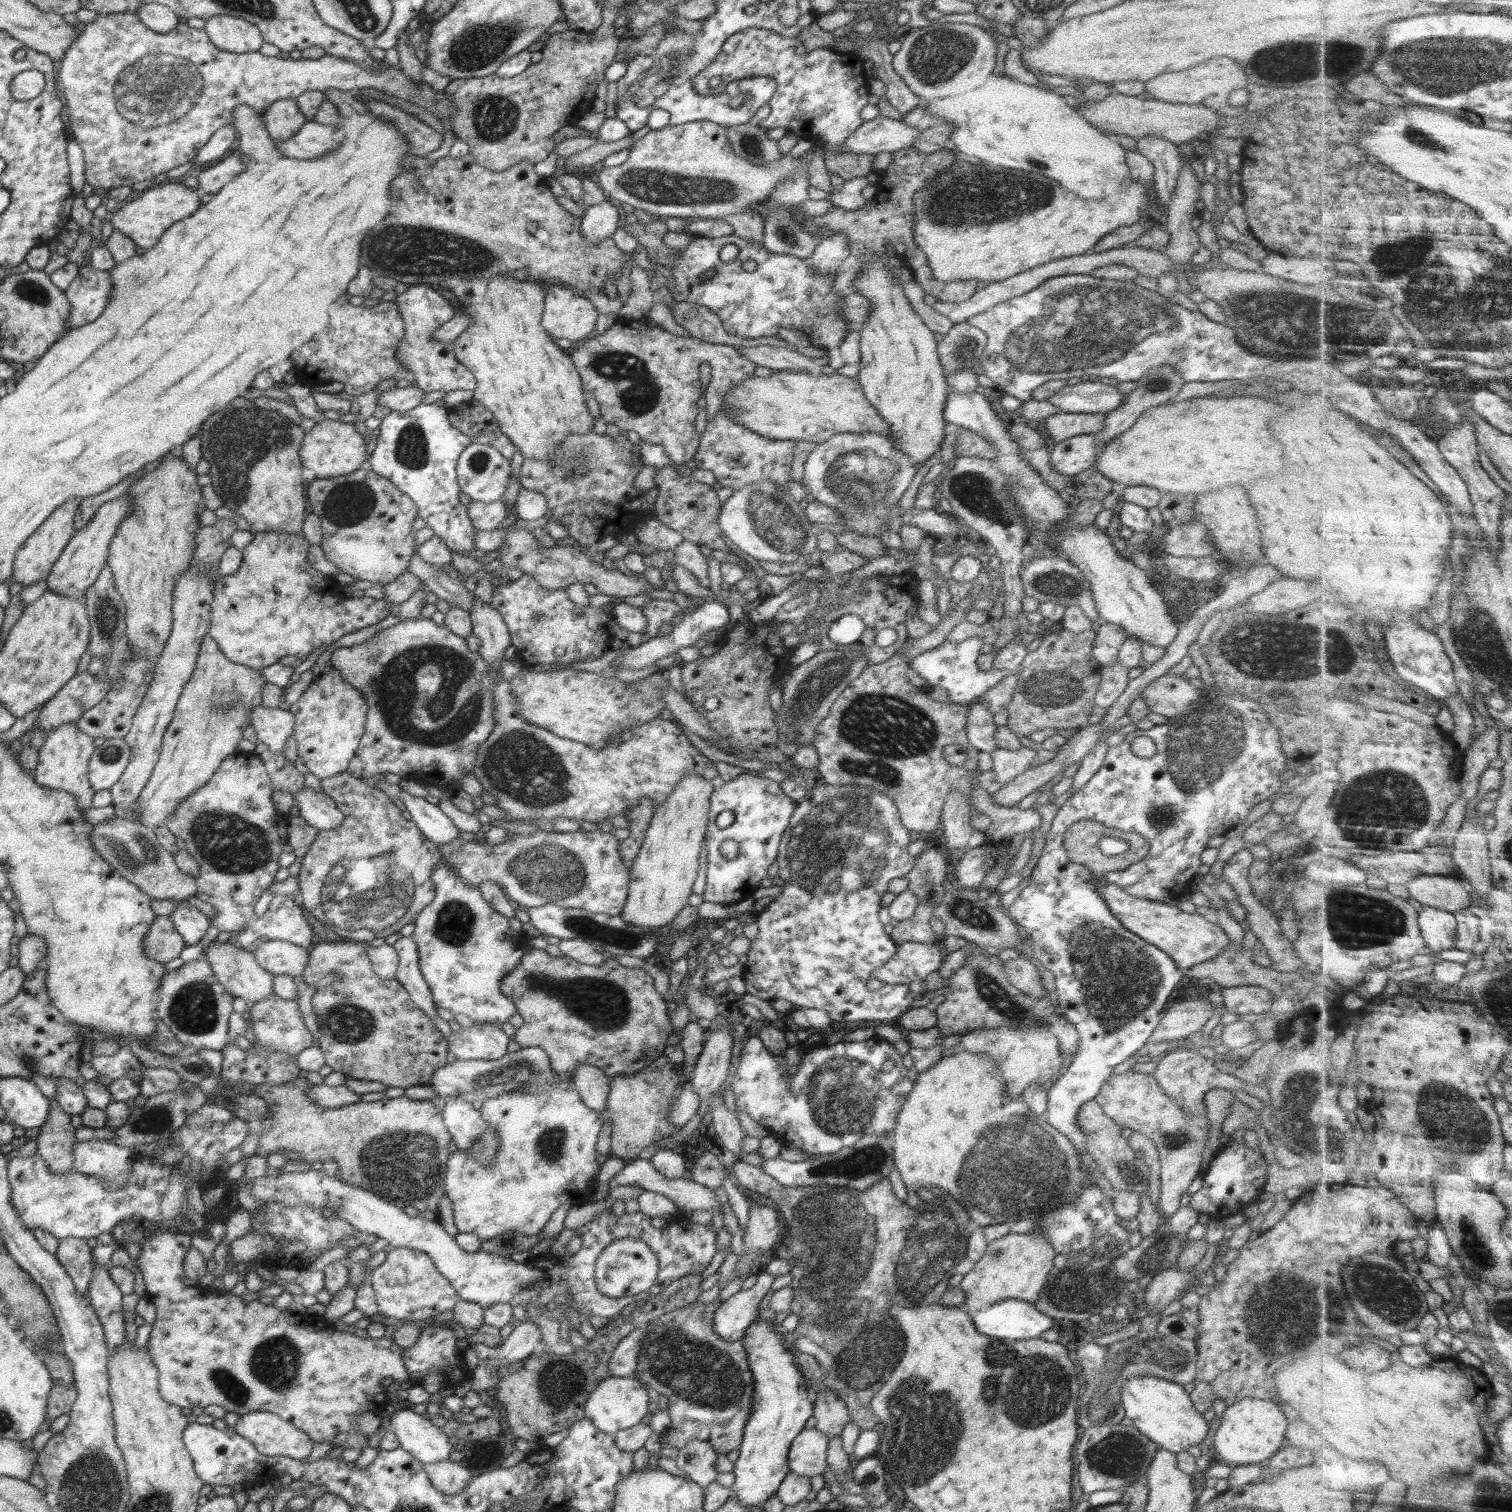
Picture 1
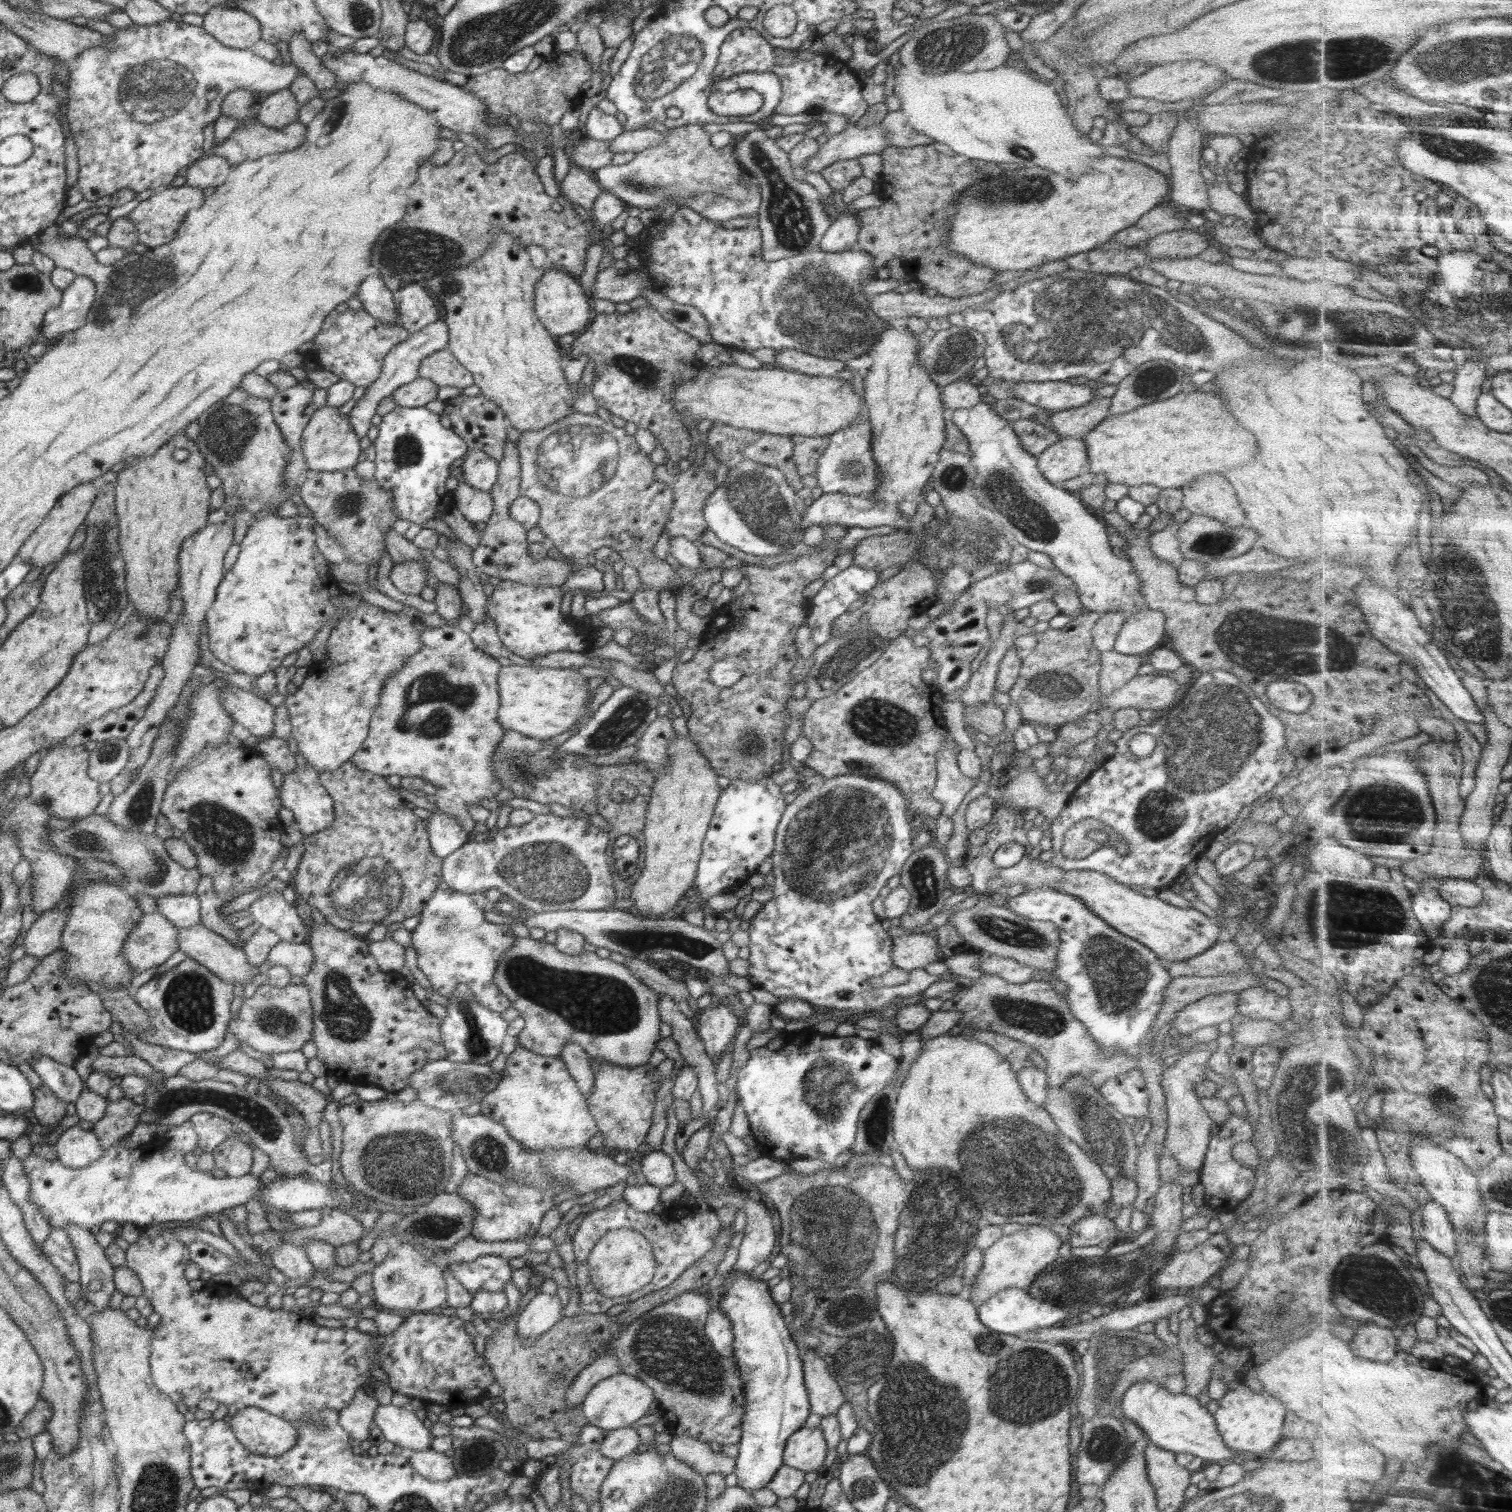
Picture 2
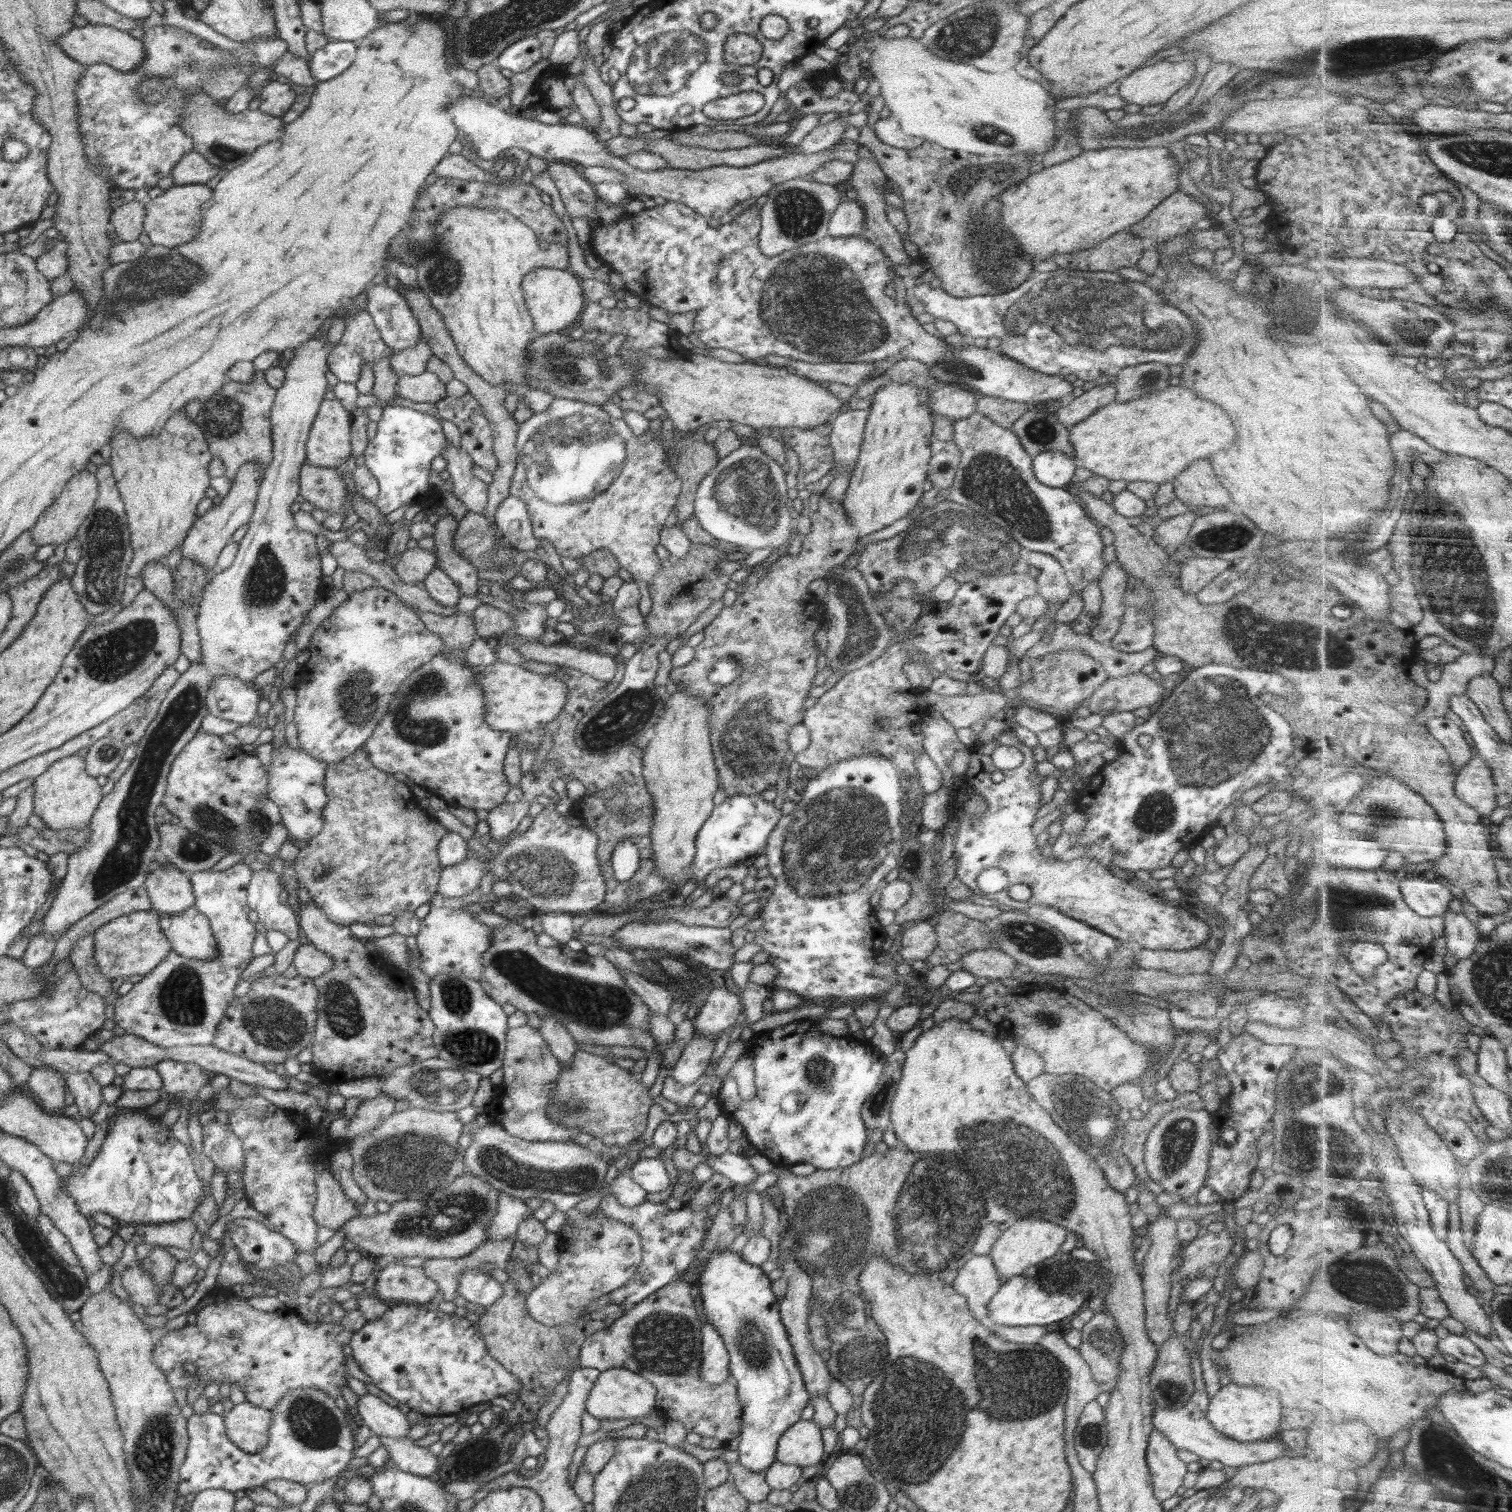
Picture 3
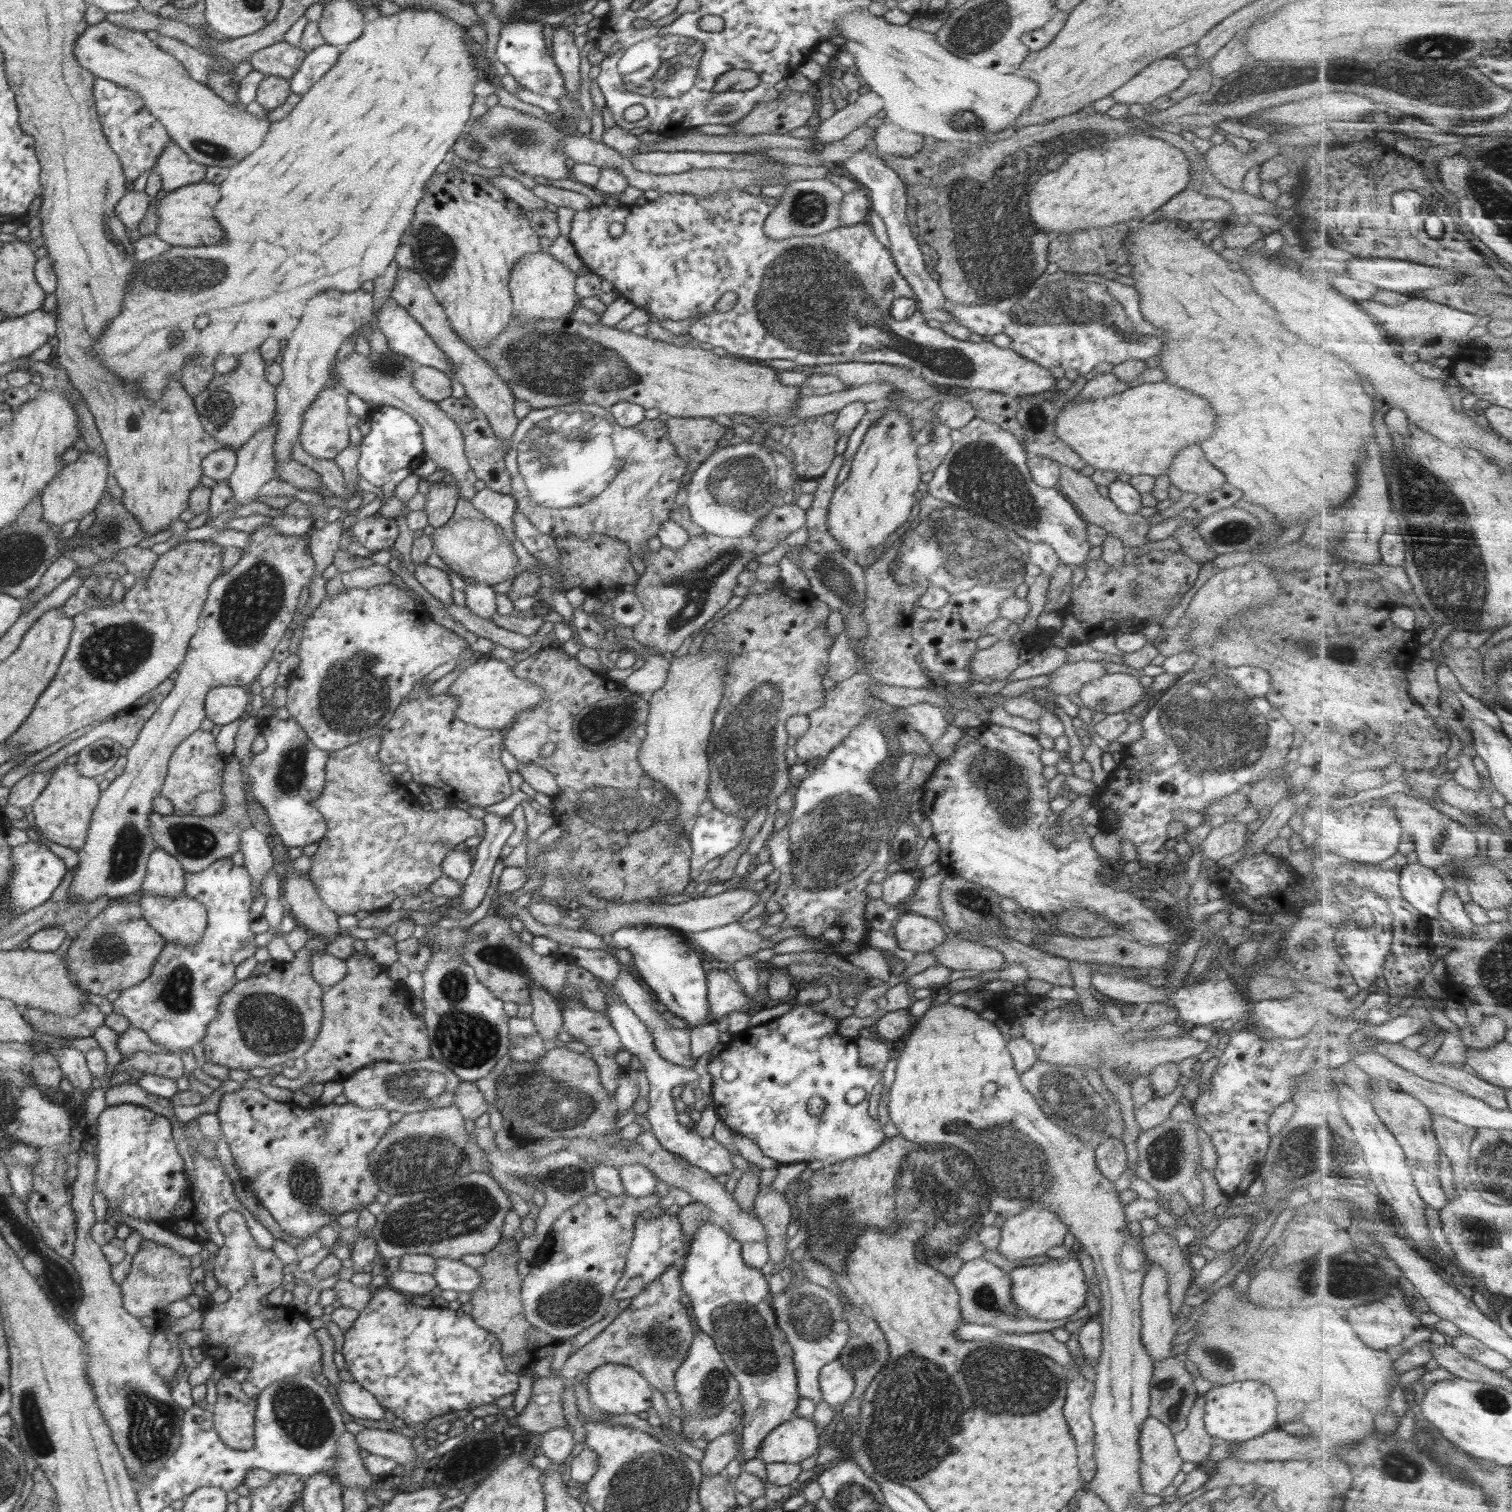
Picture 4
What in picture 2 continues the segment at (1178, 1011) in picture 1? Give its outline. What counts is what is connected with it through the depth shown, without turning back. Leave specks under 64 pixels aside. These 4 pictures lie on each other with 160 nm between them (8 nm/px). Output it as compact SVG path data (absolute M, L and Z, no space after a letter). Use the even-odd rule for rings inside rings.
M1237 993L1209 994L1185 1006L1172 1020L1174 1030L1188 1035L1204 1026L1216 1026L1228 1022L1237 1013Z

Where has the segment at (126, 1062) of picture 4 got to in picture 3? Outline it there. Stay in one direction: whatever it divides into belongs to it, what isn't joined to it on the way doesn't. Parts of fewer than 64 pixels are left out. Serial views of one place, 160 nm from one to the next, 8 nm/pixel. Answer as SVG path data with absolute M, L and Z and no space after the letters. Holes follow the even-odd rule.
M163 1060L153 1066L163 1080L162 1092L196 1093L210 1080L204 1074L203 1068L194 1063L182 1063L177 1060Z

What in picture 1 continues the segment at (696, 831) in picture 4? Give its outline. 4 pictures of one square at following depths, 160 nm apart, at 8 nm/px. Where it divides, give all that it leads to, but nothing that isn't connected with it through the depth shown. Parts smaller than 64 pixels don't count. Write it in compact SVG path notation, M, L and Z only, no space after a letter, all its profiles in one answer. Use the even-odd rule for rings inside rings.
M744 771L730 782L725 782L721 787L714 788L710 797L710 804L707 831L705 832L706 850L708 850L706 856L707 881L702 899L706 902L731 905L733 902L744 900L746 896L752 896L761 887L760 881L767 876L768 867L777 860L782 833L790 822L797 802L784 793L779 782ZM723 810L734 812L734 822L727 828L719 828L715 823L716 816ZM723 840L736 840L738 842L739 851L736 858L726 859L720 853L720 844Z

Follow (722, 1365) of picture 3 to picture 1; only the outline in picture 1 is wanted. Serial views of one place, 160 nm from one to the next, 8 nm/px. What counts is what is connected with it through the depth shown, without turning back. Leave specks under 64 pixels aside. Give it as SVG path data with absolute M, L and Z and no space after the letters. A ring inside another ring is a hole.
M764 1271L757 1275L756 1284L750 1289L742 1289L722 1302L713 1314L713 1331L726 1342L740 1341L745 1330L758 1318L758 1306L774 1279L774 1275Z

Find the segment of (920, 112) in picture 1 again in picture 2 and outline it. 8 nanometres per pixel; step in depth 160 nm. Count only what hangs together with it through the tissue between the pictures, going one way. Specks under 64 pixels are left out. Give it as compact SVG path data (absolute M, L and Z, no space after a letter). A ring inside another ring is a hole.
M890 111L878 120L884 131L888 131L888 141L894 147L928 146L934 141L912 129L907 116L901 111Z

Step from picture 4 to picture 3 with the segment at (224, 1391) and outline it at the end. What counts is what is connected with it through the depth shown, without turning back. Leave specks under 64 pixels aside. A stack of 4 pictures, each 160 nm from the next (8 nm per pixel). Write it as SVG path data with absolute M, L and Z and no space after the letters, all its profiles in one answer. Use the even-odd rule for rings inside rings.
M246 1400L222 1415L224 1434L231 1444L250 1454L261 1451L268 1444L272 1420L270 1409Z

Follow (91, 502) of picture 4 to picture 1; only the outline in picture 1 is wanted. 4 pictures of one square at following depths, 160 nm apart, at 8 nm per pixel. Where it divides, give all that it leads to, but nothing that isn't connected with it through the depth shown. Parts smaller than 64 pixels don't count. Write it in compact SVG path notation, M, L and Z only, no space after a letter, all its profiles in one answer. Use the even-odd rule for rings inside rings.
M70 498L62 506L57 506L52 514L31 534L26 542L16 551L12 578L15 582L20 582L24 587L34 584L40 580L47 580L52 567L58 560L60 553L68 544L68 541L75 533L74 517L81 500Z

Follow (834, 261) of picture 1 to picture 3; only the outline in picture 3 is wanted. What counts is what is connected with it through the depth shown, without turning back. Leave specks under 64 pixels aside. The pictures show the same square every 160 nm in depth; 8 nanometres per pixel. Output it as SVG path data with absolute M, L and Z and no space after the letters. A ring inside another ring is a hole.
M853 200L842 202L828 221L828 235L833 237L859 236L870 239L865 227L865 215L862 208Z

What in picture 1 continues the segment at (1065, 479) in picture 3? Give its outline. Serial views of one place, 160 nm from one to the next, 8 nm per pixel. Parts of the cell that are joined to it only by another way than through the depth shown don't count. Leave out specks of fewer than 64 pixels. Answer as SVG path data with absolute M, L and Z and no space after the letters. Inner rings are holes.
M1079 434L1055 443L1049 459L1056 472L1075 475L1094 466L1097 453L1098 435Z

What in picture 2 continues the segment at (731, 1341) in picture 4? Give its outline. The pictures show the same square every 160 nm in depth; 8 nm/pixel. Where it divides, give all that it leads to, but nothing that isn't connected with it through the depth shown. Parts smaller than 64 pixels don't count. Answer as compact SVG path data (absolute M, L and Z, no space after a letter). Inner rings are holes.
M733 1268L731 1271L728 1271L723 1274L723 1278L725 1281L723 1282L724 1290L726 1292L723 1294L723 1298L720 1300L718 1304L718 1308L731 1320L732 1325L732 1332L733 1332L733 1356L736 1359L738 1364L738 1369L740 1369L740 1379L742 1379L742 1386L744 1391L744 1410L745 1413L743 1414L743 1421L741 1424L741 1439L738 1444L739 1453L738 1456L735 1458L735 1471L733 1472L737 1476L737 1485L748 1492L752 1492L755 1490L760 1490L768 1486L769 1482L772 1480L776 1471L784 1465L783 1461L783 1452L784 1452L784 1445L786 1440L796 1432L799 1428L804 1427L806 1419L808 1415L811 1413L811 1404L809 1403L809 1396L804 1384L804 1377L803 1377L803 1365L802 1361L799 1357L799 1348L795 1343L792 1332L787 1327L787 1318L785 1318L782 1313L780 1313L780 1307L774 1302L774 1299L771 1297L770 1288L767 1285L766 1281L760 1279L752 1279L748 1273L738 1273L734 1272Z

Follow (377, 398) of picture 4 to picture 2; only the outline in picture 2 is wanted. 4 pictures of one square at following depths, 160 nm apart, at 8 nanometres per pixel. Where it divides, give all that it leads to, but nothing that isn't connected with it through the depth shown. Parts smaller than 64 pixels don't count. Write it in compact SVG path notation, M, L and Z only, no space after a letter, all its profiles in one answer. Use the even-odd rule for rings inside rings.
M460 481L452 492L454 506L471 522L486 522L493 511L493 498L489 492L478 490Z

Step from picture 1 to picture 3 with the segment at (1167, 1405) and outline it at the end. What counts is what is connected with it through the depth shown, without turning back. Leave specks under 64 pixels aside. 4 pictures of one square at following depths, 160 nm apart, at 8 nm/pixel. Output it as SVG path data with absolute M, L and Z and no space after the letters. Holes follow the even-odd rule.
M1198 1372L1196 1390L1193 1389L1193 1395L1190 1397L1190 1400L1178 1410L1168 1410L1167 1408L1155 1406L1155 1410L1153 1410L1153 1425L1162 1434L1165 1434L1177 1449L1189 1450L1197 1454L1204 1463L1218 1460L1218 1462L1222 1462L1225 1466L1237 1468L1244 1465L1258 1464L1259 1462L1270 1462L1274 1458L1286 1456L1286 1446L1280 1440L1272 1438L1240 1442L1218 1432L1206 1418L1205 1411L1208 1410L1208 1405L1209 1398L1207 1393L1204 1392L1202 1374Z

